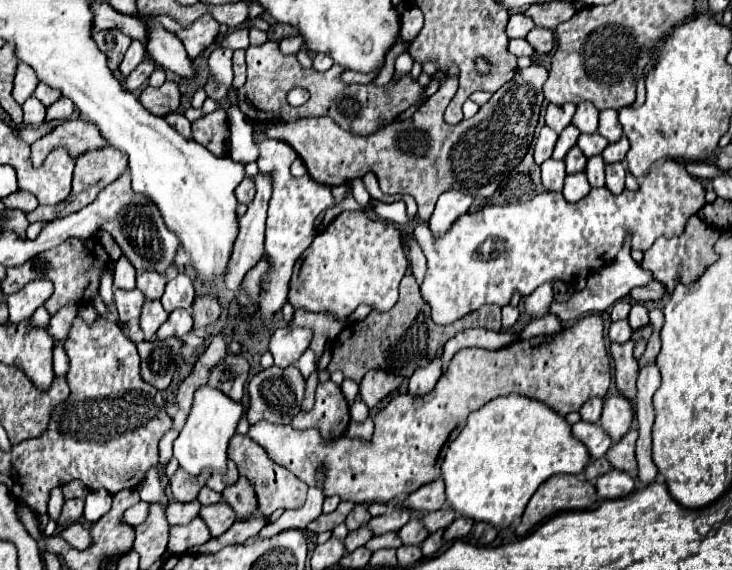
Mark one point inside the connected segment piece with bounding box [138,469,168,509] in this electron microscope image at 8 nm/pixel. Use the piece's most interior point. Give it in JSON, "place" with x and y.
{"place":[150,490]}

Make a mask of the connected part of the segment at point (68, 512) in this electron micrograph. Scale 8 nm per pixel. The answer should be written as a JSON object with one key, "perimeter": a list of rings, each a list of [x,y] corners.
{"perimeter":[[[70,499],[70,501],[66,501],[58,525],[64,523],[64,521],[66,521],[66,523],[78,521],[78,519],[82,517],[82,511],[84,511],[84,501],[82,501],[82,499]]]}

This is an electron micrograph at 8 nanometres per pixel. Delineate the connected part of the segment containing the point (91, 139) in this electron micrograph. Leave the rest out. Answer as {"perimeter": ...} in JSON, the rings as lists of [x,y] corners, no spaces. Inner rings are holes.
{"perimeter":[[[82,119],[62,121],[58,127],[54,127],[54,131],[50,131],[48,135],[32,143],[34,167],[40,167],[46,155],[56,147],[64,147],[68,155],[76,159],[90,149],[104,147],[104,139],[100,137],[100,131],[96,129],[96,125],[92,125],[90,121],[82,121]]]}

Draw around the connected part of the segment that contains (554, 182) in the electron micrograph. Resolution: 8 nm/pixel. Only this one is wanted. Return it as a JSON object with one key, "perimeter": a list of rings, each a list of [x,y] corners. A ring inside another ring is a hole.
{"perimeter":[[[548,159],[542,163],[542,183],[548,191],[562,191],[566,179],[566,165],[564,161]]]}

